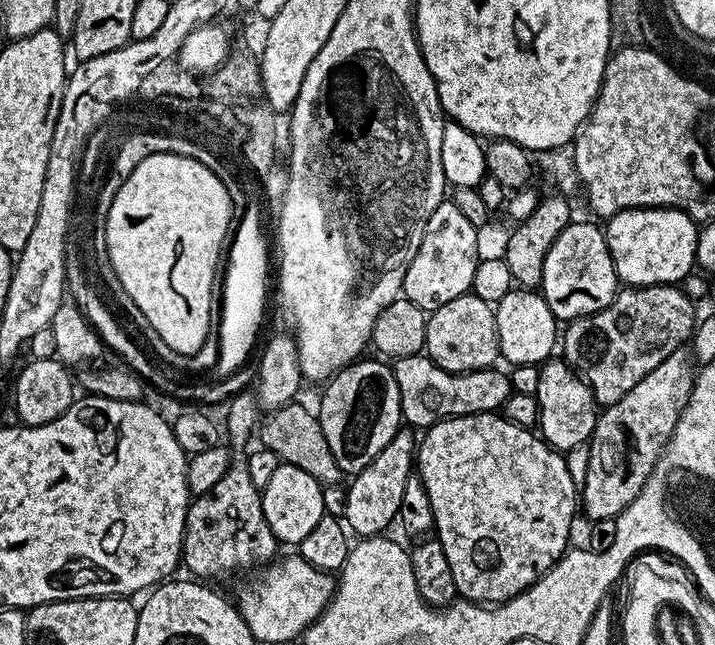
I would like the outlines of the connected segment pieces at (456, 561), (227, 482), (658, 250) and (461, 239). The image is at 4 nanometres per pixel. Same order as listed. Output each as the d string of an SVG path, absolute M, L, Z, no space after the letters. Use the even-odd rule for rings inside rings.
M479 412L469 416L452 416L449 420L440 420L432 425L423 433L418 444L418 475L426 486L426 494L430 494L430 506L434 510L435 539L439 540L442 550L446 550L457 593L465 600L485 606L506 603L510 598L522 594L534 582L538 582L538 578L542 578L542 574L551 570L569 547L568 535L572 532L572 519L575 518L576 512L578 516L578 487L570 476L565 457L544 443L535 431L529 430L525 425L514 423L503 414Z
M242 450L242 452L232 452L232 465L226 470L226 474L222 474L222 479L219 480L213 488L206 490L206 494L195 497L189 503L188 513L186 514L186 526L184 527L184 551L182 553L182 564L183 567L188 567L191 574L196 578L206 578L202 576L228 576L231 572L244 572L247 573L249 570L259 569L261 566L267 566L277 559L278 553L278 541L276 536L270 530L270 522L266 522L266 514L262 514L262 502L260 501L261 489L254 486L254 481L250 478L250 470L248 469L248 452Z
M627 208L610 217L606 224L606 239L612 261L616 267L617 281L628 286L643 286L646 284L675 284L688 276L696 263L696 238L698 225L684 212L676 208Z
M445 202L430 214L430 222L426 222L426 234L422 234L422 246L418 246L418 254L410 262L404 279L403 299L414 302L426 313L438 310L438 306L446 306L446 302L454 302L454 298L465 295L474 282L474 270L481 259L478 229L471 220L458 210L453 202Z

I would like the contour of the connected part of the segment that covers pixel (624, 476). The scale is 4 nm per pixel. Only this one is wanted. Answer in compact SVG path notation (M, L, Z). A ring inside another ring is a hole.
M682 347L674 350L674 354L658 362L658 366L654 366L654 370L650 370L650 374L646 374L646 378L642 378L642 382L638 382L634 390L630 390L630 394L626 394L618 402L607 405L597 415L594 434L589 443L589 465L586 466L586 478L582 487L582 512L583 515L585 512L589 516L589 521L619 516L622 510L626 510L626 506L630 506L630 502L634 502L634 498L638 498L647 480L653 479L655 472L652 471L655 470L656 463L661 463L664 450L676 432L678 418L682 418L686 402L690 402L696 373L697 369L690 359L689 349Z

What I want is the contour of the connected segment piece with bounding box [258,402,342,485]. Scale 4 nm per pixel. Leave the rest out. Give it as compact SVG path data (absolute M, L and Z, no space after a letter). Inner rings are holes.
M293 402L281 408L271 409L261 419L258 429L259 443L278 454L280 463L298 466L298 470L306 470L310 478L320 481L321 485L340 484L342 473L338 462L334 462L334 454L330 454L330 442L326 442L326 434L322 434L320 417L315 411L303 408L300 402Z

